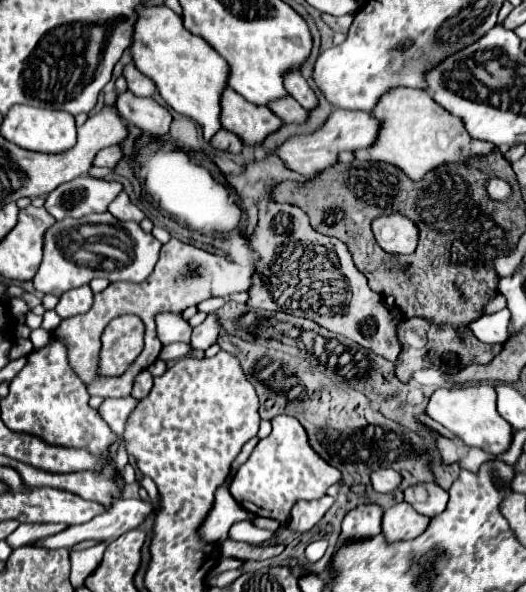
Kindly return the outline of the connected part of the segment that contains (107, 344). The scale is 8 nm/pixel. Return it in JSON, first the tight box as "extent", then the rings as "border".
{"extent":[99,316,143,376],"border":[[[121,316],[107,324],[101,336],[99,374],[121,376],[143,350],[143,322],[137,316]]]}

